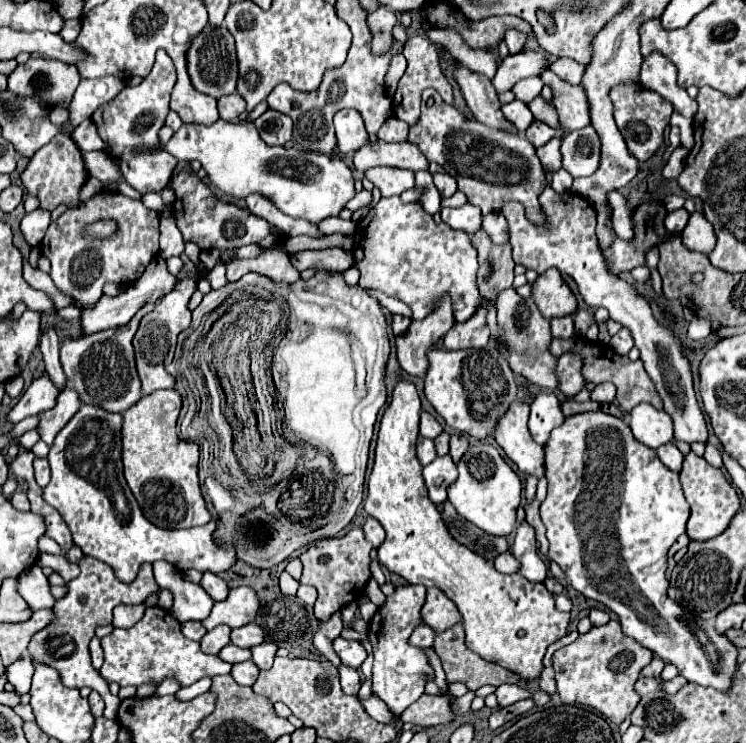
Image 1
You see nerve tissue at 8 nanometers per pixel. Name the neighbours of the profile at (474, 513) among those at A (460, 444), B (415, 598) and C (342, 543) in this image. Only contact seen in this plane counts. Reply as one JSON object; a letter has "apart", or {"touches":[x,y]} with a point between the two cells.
{"A":{"touches":[465,452]},"B":"apart","C":"apart"}

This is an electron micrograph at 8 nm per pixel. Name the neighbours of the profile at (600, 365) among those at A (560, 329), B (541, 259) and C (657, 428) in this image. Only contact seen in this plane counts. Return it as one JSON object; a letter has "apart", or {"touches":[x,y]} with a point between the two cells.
{"A":{"touches":[564,338]},"B":{"touches":[653,382]},"C":{"touches":[644,402]}}

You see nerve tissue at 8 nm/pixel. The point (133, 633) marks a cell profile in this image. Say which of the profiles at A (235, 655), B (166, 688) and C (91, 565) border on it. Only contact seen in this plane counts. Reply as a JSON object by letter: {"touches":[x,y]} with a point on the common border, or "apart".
{"A":{"touches":[224,660]},"B":{"touches":[173,678]},"C":{"touches":[102,676]}}

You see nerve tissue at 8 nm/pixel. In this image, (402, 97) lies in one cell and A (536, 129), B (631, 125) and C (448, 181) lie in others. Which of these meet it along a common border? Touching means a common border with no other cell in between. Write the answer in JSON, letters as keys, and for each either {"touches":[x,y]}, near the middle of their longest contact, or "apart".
{"A":"apart","B":"apart","C":"apart"}

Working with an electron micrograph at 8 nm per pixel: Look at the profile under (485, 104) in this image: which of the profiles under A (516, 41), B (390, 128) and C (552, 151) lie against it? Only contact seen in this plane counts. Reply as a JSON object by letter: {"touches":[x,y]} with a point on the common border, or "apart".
{"A":"apart","B":"apart","C":"apart"}

